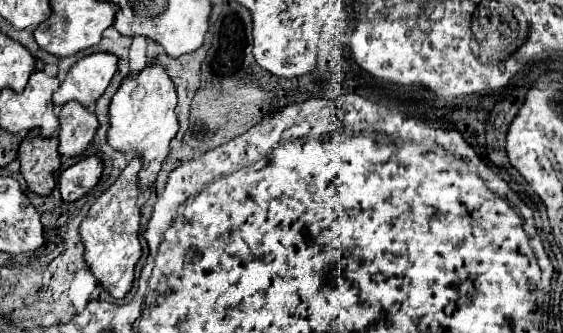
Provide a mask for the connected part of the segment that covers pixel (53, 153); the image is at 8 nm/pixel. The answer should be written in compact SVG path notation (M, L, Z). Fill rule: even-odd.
M32 129L18 147L18 159L22 163L20 173L28 183L28 189L38 195L50 195L56 185L54 173L60 169L60 153L56 137L42 137L38 129Z

